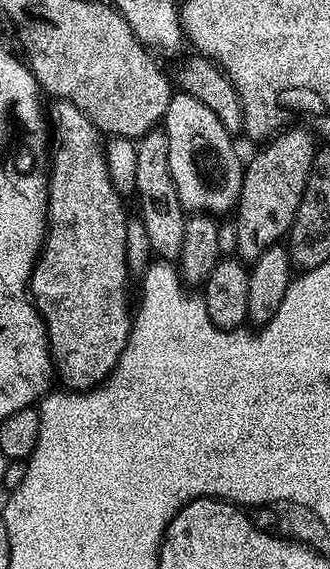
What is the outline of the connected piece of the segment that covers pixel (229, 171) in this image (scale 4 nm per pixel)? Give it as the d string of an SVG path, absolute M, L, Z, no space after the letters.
M177 93L167 105L163 130L169 142L169 168L175 193L186 212L212 217L221 217L224 211L232 212L237 206L237 198L241 195L243 159L237 156L237 151L233 148L234 136L225 128L223 121L219 121L219 117L215 117L215 113L207 109L203 101L184 93Z

